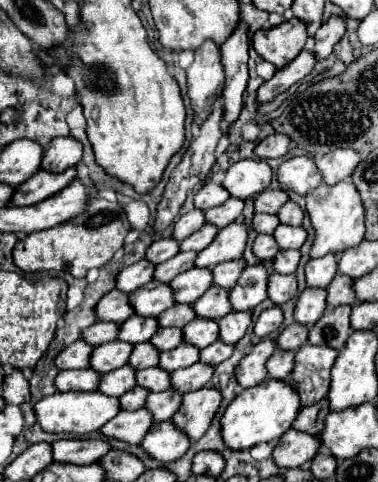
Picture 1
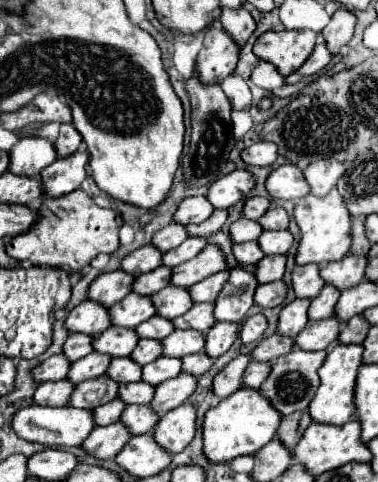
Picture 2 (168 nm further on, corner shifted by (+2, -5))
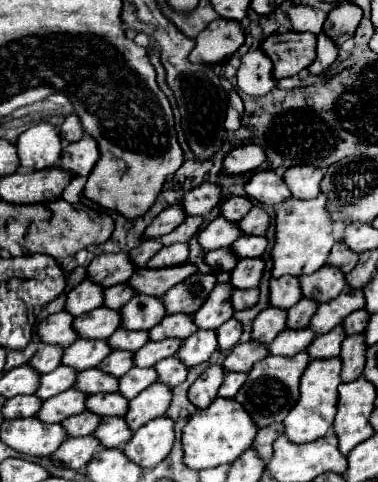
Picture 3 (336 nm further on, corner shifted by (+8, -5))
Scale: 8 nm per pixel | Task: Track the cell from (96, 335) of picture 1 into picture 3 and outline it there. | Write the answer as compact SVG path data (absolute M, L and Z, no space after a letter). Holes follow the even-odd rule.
M40 346L30 364L40 374L48 374L50 370L56 370L60 366L60 354L64 354L62 346Z

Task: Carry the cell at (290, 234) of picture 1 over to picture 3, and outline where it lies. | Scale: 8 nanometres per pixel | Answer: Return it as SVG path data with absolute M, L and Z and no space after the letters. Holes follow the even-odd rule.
M240 236L234 244L232 244L232 250L242 258L242 256L262 256L266 250L268 250L268 244L270 240L266 236Z

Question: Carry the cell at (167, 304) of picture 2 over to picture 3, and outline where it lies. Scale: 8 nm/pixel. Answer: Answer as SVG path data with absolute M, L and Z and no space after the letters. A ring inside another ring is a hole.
M136 294L136 298L120 308L120 314L122 328L126 330L150 330L166 316L160 298L146 294Z

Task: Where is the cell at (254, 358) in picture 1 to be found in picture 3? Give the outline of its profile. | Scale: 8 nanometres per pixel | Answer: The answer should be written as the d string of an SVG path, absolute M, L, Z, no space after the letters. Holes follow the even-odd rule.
M210 366L188 390L188 398L194 406L204 408L208 406L216 396L218 388L222 386L224 380L224 368L222 366Z

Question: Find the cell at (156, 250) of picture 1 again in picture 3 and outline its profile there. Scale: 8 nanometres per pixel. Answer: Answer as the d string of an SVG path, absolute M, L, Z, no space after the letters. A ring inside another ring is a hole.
M128 252L118 254L100 254L88 266L88 276L102 284L104 288L128 282L128 278L136 272L136 264L128 258Z

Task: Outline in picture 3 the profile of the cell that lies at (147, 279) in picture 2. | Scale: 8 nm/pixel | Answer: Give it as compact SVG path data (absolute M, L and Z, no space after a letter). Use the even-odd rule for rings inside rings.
M126 284L110 286L108 290L104 290L104 306L120 310L120 306L124 306L124 302L130 302L134 294L136 292L132 292L132 286L126 286Z

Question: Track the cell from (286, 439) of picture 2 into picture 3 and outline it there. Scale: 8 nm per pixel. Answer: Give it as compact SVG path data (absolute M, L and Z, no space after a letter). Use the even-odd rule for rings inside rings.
M280 422L280 424L270 424L270 426L258 430L252 448L258 452L258 456L260 456L262 460L272 458L272 442L274 442L280 434L284 434L284 424L282 424L282 422Z

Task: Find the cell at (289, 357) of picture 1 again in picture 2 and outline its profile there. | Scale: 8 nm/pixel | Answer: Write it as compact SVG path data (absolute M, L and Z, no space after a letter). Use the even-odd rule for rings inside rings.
M250 362L244 370L242 386L258 390L258 386L266 380L266 374L270 374L270 364L268 362Z

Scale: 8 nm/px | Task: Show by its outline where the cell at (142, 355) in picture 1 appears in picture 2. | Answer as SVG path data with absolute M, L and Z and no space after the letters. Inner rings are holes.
M112 358L110 366L106 370L106 376L112 378L118 384L126 382L140 382L142 376L142 366L132 362L130 358Z

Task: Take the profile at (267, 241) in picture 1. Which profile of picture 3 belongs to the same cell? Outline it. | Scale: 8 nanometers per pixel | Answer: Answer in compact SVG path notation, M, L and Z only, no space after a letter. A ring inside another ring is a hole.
M216 248L206 252L206 262L216 268L216 270L234 270L238 258L236 254L232 254L232 248Z

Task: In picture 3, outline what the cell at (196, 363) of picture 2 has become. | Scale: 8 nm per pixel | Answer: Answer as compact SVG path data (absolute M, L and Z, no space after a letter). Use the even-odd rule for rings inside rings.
M176 356L156 362L154 368L158 372L158 380L168 386L176 386L176 384L184 382L184 378L188 376L188 366L184 366L184 362L180 362L180 358L176 358Z

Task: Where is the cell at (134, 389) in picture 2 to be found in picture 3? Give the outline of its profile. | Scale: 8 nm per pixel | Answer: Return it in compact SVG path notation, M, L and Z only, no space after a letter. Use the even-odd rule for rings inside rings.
M120 392L92 394L86 402L86 408L98 416L124 416L128 412L128 400L120 398Z

